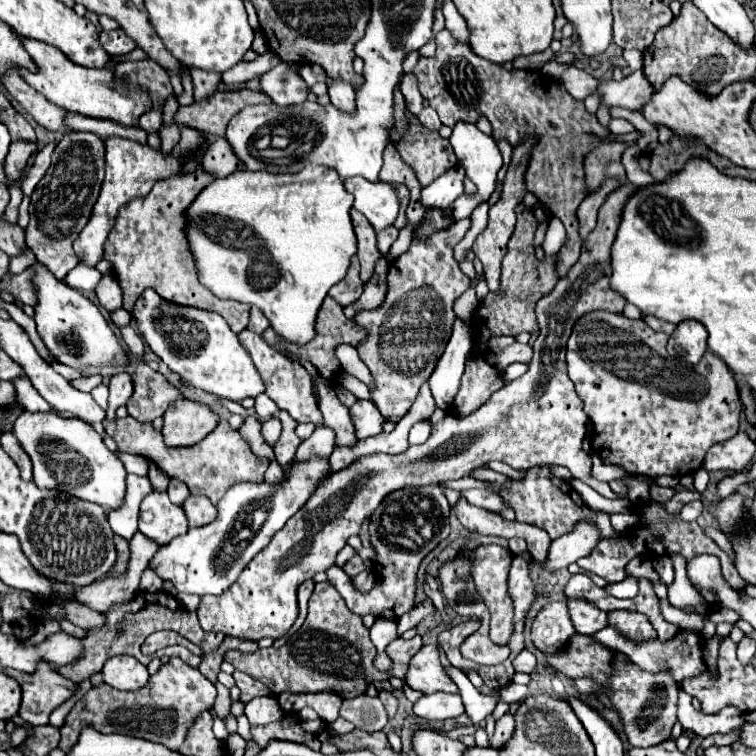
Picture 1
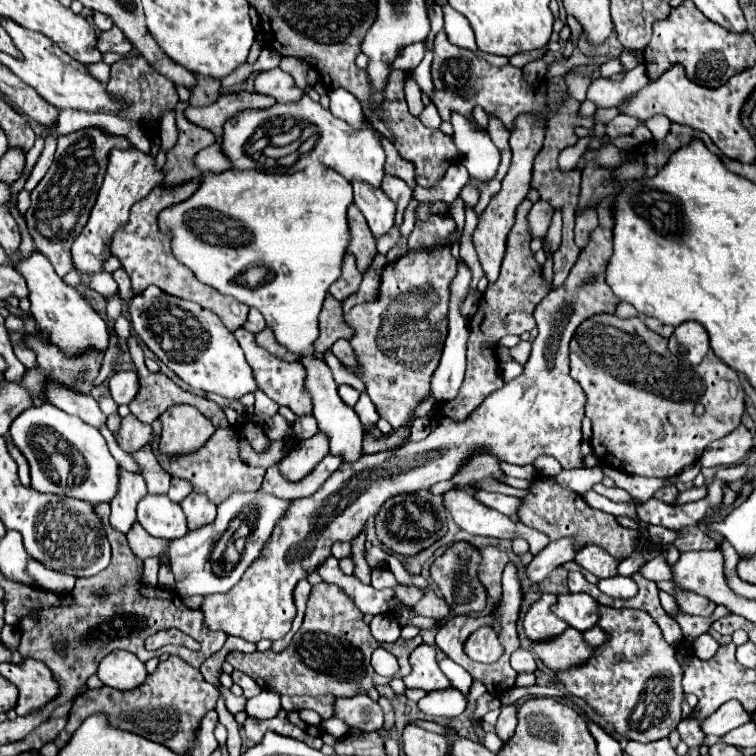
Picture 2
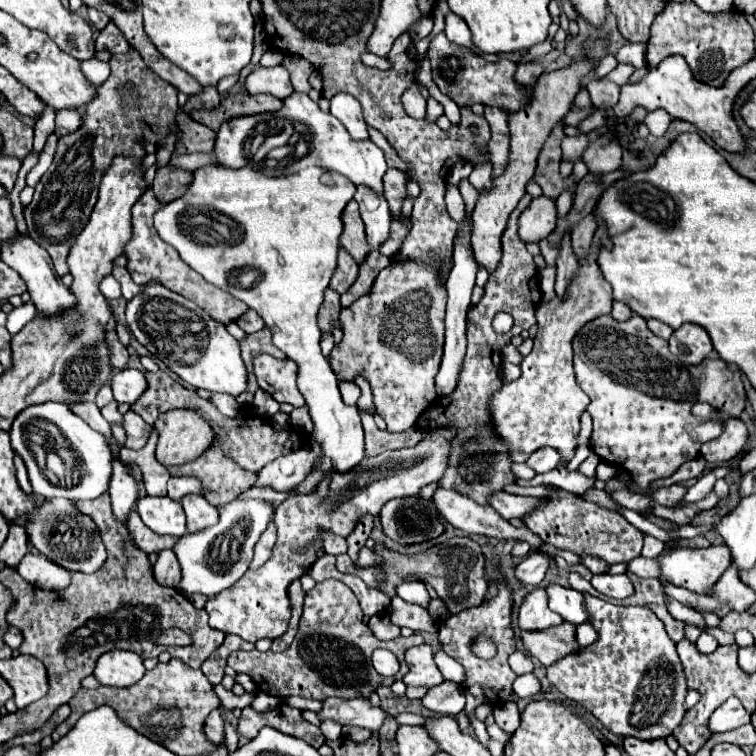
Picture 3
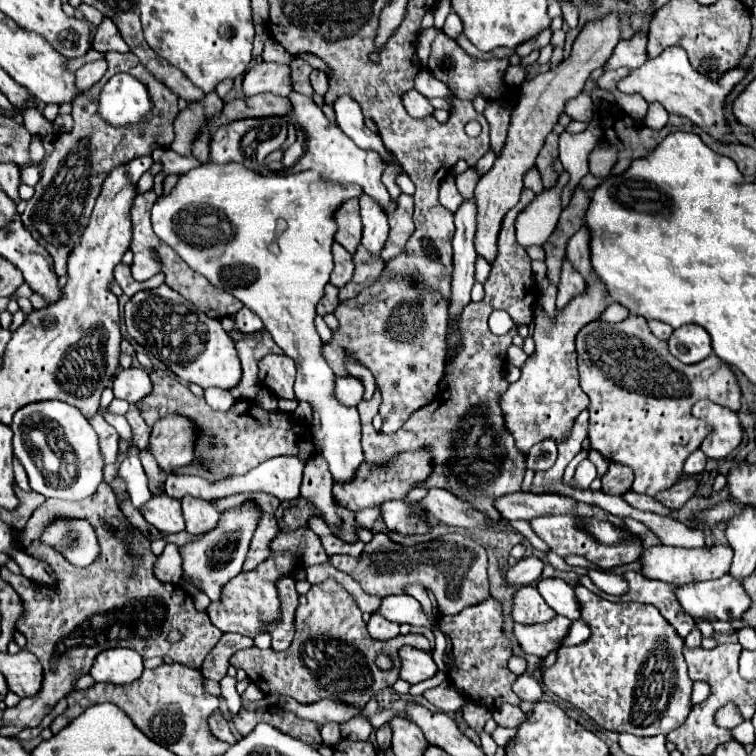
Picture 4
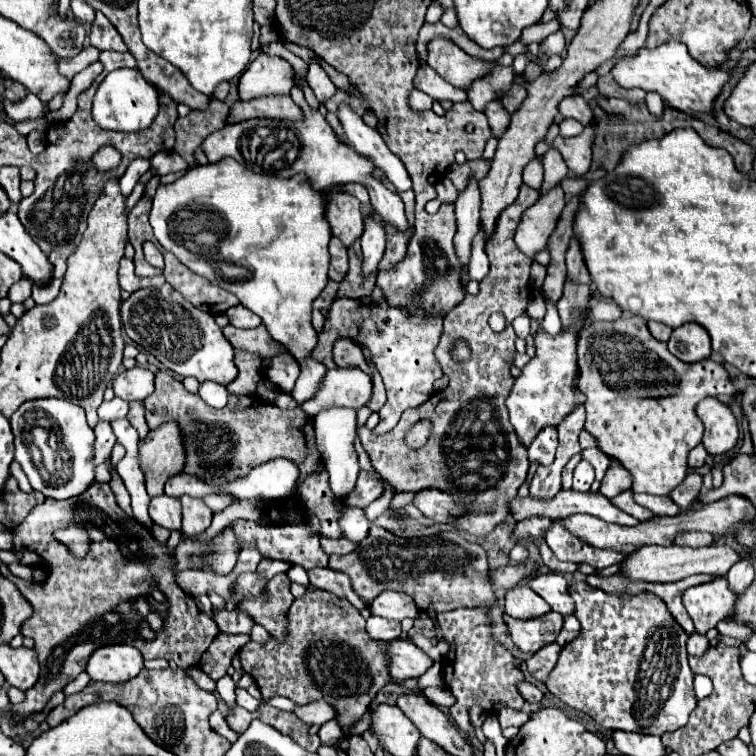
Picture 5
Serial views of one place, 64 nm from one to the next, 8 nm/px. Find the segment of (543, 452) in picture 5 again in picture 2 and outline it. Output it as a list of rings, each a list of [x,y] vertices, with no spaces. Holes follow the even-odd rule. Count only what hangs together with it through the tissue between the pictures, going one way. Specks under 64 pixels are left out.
[[[540,454],[534,464],[532,464],[540,474],[556,474],[562,470],[560,462],[554,458],[554,456],[548,456],[548,454]]]

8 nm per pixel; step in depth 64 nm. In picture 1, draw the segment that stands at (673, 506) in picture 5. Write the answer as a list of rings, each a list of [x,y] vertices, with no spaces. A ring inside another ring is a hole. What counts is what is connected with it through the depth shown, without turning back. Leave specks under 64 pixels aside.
[[[624,184],[618,190],[610,192],[606,202],[600,206],[598,212],[598,224],[582,244],[582,254],[580,260],[570,268],[566,278],[562,278],[556,288],[538,300],[536,304],[536,318],[540,324],[538,338],[534,342],[534,358],[528,364],[528,372],[512,382],[506,382],[498,392],[490,396],[486,404],[482,404],[478,410],[474,410],[466,418],[456,418],[450,416],[448,410],[436,410],[430,418],[432,422],[432,434],[430,438],[420,444],[420,446],[410,446],[402,454],[372,454],[354,460],[350,466],[330,474],[318,488],[316,492],[308,498],[308,502],[284,524],[280,532],[276,532],[270,540],[270,544],[254,556],[254,560],[246,566],[246,572],[220,596],[202,596],[200,606],[198,606],[198,618],[200,626],[206,632],[222,632],[226,636],[236,636],[236,638],[246,638],[258,642],[260,638],[282,638],[288,634],[290,626],[294,624],[298,616],[298,602],[296,602],[296,588],[302,584],[302,580],[310,580],[316,572],[328,570],[334,560],[338,550],[346,544],[346,540],[354,534],[360,532],[362,522],[380,506],[380,502],[400,490],[400,488],[420,488],[428,484],[440,484],[446,480],[458,480],[468,476],[474,468],[490,462],[490,460],[502,460],[508,466],[516,470],[530,470],[534,466],[542,464],[560,464],[566,466],[572,476],[578,480],[586,482],[590,488],[594,488],[598,494],[606,498],[620,498],[620,494],[612,492],[606,482],[598,482],[590,478],[590,456],[582,450],[582,440],[586,432],[586,422],[588,416],[584,414],[584,404],[580,396],[576,394],[576,388],[572,380],[568,378],[566,370],[566,342],[570,338],[570,332],[574,324],[578,322],[580,316],[594,312],[594,310],[606,310],[606,312],[622,312],[624,300],[622,296],[614,294],[608,284],[608,274],[610,270],[610,248],[616,238],[616,230],[620,224],[620,214],[622,214],[622,204],[626,202],[626,196],[634,192],[636,188],[632,184]]]

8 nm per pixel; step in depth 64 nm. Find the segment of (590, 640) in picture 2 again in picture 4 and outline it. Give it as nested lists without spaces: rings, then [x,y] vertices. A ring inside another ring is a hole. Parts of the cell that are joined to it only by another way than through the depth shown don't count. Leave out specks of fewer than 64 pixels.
[[[576,620],[570,624],[570,630],[568,634],[564,636],[562,640],[562,646],[574,646],[574,644],[580,644],[582,640],[588,640],[590,636],[590,630],[586,628],[586,624],[582,620]]]

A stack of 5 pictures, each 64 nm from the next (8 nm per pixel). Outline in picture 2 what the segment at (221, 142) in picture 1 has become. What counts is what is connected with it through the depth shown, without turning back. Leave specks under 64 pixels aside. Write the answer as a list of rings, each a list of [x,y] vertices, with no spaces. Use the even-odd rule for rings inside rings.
[[[218,142],[212,144],[208,150],[202,150],[194,158],[194,166],[200,172],[224,172],[230,170],[230,162],[226,156],[222,156],[222,150],[218,148]]]

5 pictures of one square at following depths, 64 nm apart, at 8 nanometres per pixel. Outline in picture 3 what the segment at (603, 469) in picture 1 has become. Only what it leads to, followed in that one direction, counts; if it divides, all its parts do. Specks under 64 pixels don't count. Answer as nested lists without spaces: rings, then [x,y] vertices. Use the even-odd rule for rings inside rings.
[[[566,468],[562,470],[550,470],[543,474],[536,474],[531,480],[517,479],[516,484],[519,486],[530,487],[538,485],[552,485],[574,492],[574,494],[582,494],[586,488],[590,488],[594,484],[596,478],[586,478],[584,474],[580,474],[578,470],[568,472]]]

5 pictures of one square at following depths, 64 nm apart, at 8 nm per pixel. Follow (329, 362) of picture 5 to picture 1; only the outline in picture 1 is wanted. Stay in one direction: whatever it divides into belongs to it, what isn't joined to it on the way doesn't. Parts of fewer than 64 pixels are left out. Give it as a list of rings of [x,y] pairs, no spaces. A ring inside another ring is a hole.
[[[466,218],[454,222],[448,230],[432,234],[428,240],[412,240],[410,248],[390,262],[384,302],[374,310],[360,310],[354,316],[354,324],[366,330],[366,338],[356,350],[374,380],[370,396],[386,420],[398,422],[410,410],[450,338],[450,324],[456,316],[452,304],[470,286],[470,278],[462,274],[452,254],[468,228],[470,220]]]

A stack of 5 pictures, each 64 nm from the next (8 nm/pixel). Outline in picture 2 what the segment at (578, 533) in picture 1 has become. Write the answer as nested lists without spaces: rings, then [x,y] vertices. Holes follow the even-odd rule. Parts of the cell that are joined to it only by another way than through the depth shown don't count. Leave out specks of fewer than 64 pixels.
[[[558,540],[558,542],[550,542],[540,554],[536,554],[532,558],[532,562],[526,566],[526,576],[530,582],[540,584],[556,566],[574,560],[574,544],[572,540]]]

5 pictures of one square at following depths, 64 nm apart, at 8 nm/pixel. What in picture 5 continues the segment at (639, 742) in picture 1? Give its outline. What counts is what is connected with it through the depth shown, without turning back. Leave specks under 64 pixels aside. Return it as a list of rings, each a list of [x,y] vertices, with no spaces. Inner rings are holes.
[[[574,582],[570,586],[570,596],[574,600],[574,616],[578,618],[580,622],[580,634],[578,638],[574,638],[572,642],[568,642],[566,646],[562,646],[560,650],[560,658],[552,670],[552,674],[548,676],[546,680],[546,688],[556,696],[560,698],[566,706],[574,708],[574,710],[580,710],[584,714],[588,714],[590,718],[594,718],[602,728],[606,730],[626,730],[626,732],[642,732],[642,734],[664,734],[664,732],[674,732],[678,728],[682,728],[686,722],[688,722],[688,716],[690,712],[696,708],[698,700],[696,700],[696,694],[694,694],[694,674],[688,666],[688,652],[686,652],[686,642],[690,638],[688,632],[684,632],[684,628],[674,620],[674,616],[670,614],[666,602],[662,598],[658,598],[654,592],[640,592],[640,594],[608,594],[600,588],[592,588],[590,584],[586,582]]]

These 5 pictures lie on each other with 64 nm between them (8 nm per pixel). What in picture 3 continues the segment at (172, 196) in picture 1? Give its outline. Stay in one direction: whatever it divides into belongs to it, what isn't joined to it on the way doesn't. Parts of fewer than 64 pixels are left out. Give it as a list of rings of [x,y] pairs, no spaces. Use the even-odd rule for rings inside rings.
[[[146,190],[138,198],[138,202],[132,206],[132,240],[130,240],[130,244],[126,244],[126,256],[128,256],[126,268],[132,276],[132,280],[136,284],[146,284],[148,280],[156,278],[156,280],[160,280],[160,284],[164,284],[172,292],[178,292],[178,294],[186,296],[188,300],[196,302],[202,310],[206,310],[214,320],[218,320],[222,324],[228,324],[230,320],[236,320],[238,316],[242,316],[242,312],[248,310],[246,304],[242,304],[240,300],[236,300],[228,292],[216,288],[214,284],[210,284],[202,276],[198,276],[198,272],[188,268],[188,264],[182,258],[178,258],[178,252],[174,252],[174,248],[170,248],[156,234],[156,230],[152,226],[152,216],[158,208],[160,208],[160,202],[156,200],[152,190]]]

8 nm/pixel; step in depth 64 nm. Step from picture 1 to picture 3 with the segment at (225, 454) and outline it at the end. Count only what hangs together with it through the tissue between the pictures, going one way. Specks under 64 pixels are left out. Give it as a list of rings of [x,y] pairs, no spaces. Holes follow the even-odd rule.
[[[128,410],[124,414],[124,430],[126,430],[126,448],[132,450],[140,450],[146,446],[148,438],[150,438],[150,426],[132,410]],[[212,444],[198,460],[170,466],[172,476],[196,476],[206,488],[206,500],[216,508],[234,500],[240,492],[248,490],[254,482],[254,472],[240,470],[232,460],[222,456],[222,450]]]

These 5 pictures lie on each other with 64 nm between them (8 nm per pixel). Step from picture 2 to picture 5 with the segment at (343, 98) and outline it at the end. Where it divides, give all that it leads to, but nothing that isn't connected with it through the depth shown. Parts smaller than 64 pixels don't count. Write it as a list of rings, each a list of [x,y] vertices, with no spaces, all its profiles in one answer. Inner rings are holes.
[[[340,106],[338,118],[342,122],[344,134],[350,142],[350,146],[364,158],[368,158],[378,170],[384,172],[384,176],[396,186],[398,192],[410,190],[410,176],[398,156],[394,156],[378,130],[366,126],[358,114],[354,114],[348,106]]]

